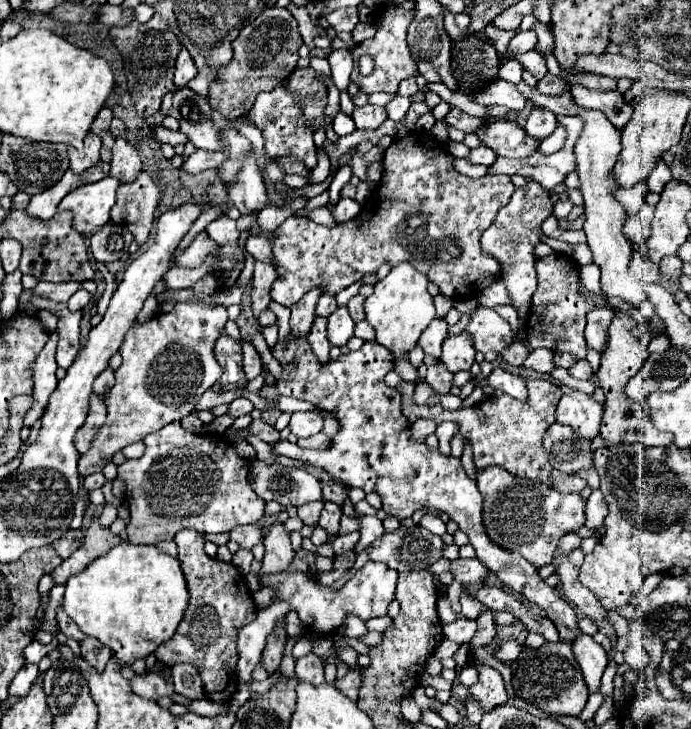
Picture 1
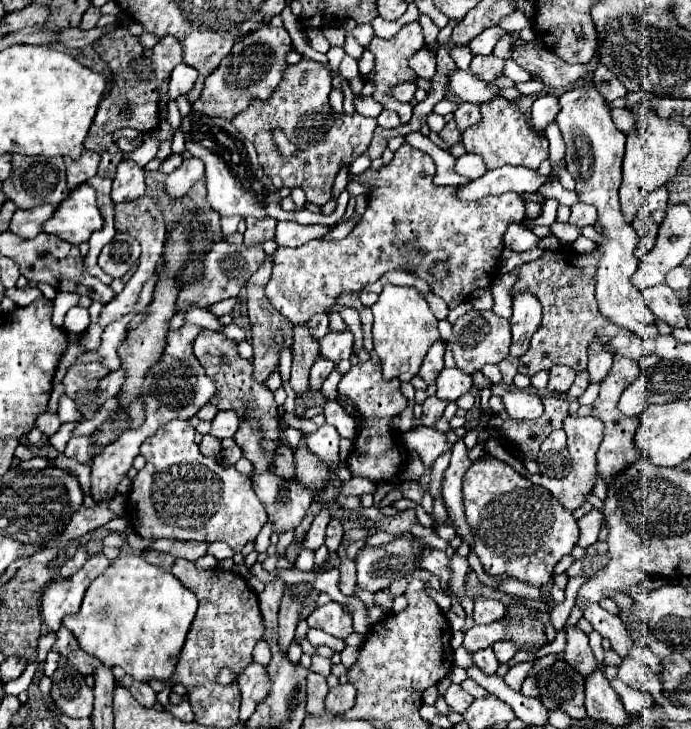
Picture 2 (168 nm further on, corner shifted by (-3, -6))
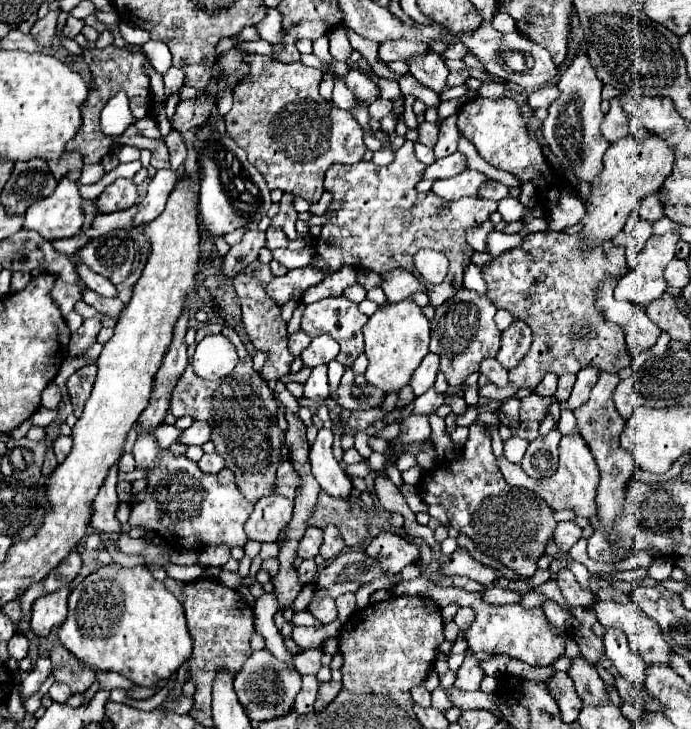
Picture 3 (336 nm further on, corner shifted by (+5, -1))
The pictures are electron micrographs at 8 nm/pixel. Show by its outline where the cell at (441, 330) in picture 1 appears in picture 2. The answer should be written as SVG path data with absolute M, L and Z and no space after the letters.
M437 341L437 343L429 349L429 353L425 355L425 361L423 361L423 365L421 365L419 377L421 377L427 385L433 385L435 379L437 379L437 375L441 373L441 369L443 369L443 355L445 355L445 343L441 343L441 341Z

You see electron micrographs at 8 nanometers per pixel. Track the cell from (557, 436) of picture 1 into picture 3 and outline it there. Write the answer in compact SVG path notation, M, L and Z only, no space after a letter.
M553 428L547 436L535 438L529 444L525 458L521 462L523 470L533 478L553 476L559 462L559 452L557 452L559 440L561 440L561 432L557 428Z

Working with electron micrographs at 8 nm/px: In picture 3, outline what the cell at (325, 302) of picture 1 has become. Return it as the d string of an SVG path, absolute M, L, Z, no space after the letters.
M299 330L299 332L295 332L295 334L289 336L289 352L293 356L299 356L309 346L309 342L311 342L309 334L305 334L303 330Z

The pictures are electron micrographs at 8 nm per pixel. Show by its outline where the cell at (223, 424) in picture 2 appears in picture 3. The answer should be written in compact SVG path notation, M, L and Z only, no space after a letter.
M193 422L193 426L187 428L187 430L179 436L179 442L187 444L187 446L191 446L191 444L203 446L203 444L209 440L209 434L211 434L209 422Z

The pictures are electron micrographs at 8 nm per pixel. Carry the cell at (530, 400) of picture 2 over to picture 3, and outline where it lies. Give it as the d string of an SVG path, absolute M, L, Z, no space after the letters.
M529 394L521 400L521 420L543 420L549 412L549 404L555 398L543 398L537 394Z

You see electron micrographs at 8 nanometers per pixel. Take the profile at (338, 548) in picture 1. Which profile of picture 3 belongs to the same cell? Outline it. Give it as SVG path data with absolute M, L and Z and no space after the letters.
M379 532L375 538L369 540L369 546L365 548L365 552L371 558L377 558L383 566L383 570L387 570L387 574L395 574L391 582L391 586L387 588L392 594L394 588L401 582L401 570L419 560L419 548L409 542L407 538L393 534L393 532Z

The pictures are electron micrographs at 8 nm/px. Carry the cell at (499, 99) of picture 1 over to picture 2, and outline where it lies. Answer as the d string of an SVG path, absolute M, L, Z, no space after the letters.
M459 69L449 73L447 89L449 89L449 93L457 95L461 101L469 101L475 105L495 99L497 91L499 91L497 87L489 87L485 81L475 79L475 75L471 71L459 71Z

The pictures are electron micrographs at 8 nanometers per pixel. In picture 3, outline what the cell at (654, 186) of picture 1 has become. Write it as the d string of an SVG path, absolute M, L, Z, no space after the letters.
M649 194L639 202L639 214L641 214L641 218L645 218L649 222L655 222L663 216L663 204L657 198L657 194Z

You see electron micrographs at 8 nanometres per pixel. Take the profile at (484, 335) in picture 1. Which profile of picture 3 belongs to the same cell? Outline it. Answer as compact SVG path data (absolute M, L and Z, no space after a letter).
M461 288L449 302L443 302L435 310L435 318L431 320L431 346L429 350L439 354L441 370L447 376L449 386L463 386L467 376L479 370L481 360L489 356L497 356L501 346L501 332L495 324L495 306L487 296L473 294L471 290Z

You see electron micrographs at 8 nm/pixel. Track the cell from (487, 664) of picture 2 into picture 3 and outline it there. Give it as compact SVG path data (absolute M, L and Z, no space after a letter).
M467 652L465 662L457 672L455 686L461 688L461 690L479 690L479 684L481 684L483 678L485 678L485 672L479 666L479 660L471 652Z

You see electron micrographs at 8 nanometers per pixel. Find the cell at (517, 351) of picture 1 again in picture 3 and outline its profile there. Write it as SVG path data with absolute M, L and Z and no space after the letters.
M485 358L481 362L481 370L483 376L489 378L489 382L493 382L499 388L507 388L509 386L509 378L507 378L507 370L495 360L495 358Z

